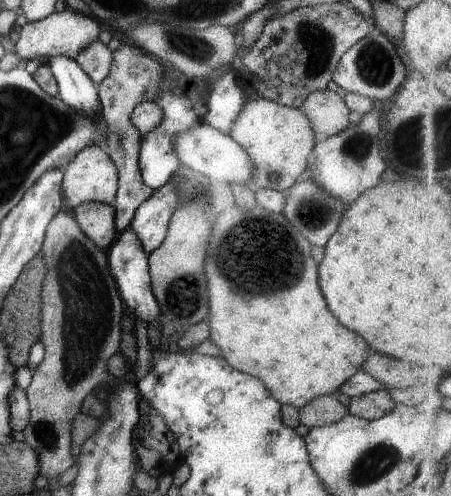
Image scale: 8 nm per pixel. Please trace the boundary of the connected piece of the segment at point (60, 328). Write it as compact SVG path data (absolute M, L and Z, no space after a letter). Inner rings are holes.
M63 207L52 217L47 226L42 247L42 258L46 262L46 276L42 286L41 335L45 355L33 370L32 382L26 389L30 406L30 420L23 433L34 454L38 456L40 475L48 480L56 480L64 470L75 464L75 456L70 452L72 444L72 422L74 416L87 408L93 390L110 382L108 358L120 351L122 340L122 318L126 311L123 298L112 274L107 251L100 249L94 241L85 236L71 211Z

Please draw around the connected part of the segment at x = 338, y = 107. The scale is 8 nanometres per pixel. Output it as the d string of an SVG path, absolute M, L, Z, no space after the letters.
M336 91L312 92L300 107L316 136L332 136L350 126L350 109Z

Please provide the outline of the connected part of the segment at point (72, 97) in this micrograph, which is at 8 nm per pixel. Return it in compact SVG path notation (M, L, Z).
M50 56L48 60L58 85L57 97L84 116L103 116L97 84L67 56Z

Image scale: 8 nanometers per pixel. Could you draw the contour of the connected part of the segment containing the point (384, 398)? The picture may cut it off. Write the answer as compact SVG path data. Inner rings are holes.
M382 385L380 390L359 397L351 397L347 409L350 415L371 421L388 414L394 406L395 402L388 392L388 387Z

